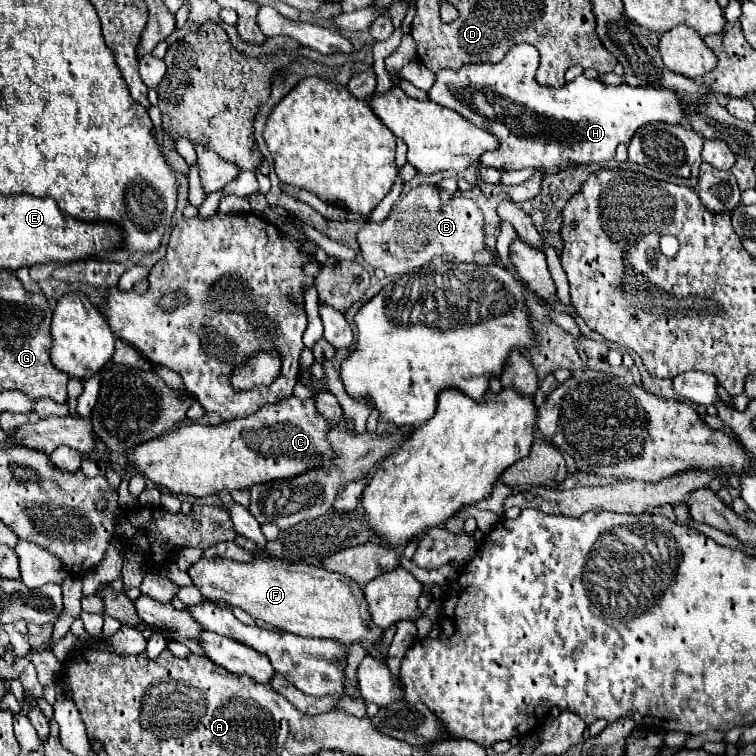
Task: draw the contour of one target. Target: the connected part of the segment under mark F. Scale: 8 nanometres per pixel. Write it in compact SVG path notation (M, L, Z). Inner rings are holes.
M201 558L189 568L189 576L207 598L225 600L231 608L239 606L255 620L263 620L297 636L329 638L343 644L359 642L365 650L379 644L383 636L383 630L371 620L359 584L339 572L293 564L279 558L255 558L253 562Z

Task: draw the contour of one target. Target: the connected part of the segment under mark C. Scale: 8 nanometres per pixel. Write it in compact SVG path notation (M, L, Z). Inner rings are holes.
M295 396L263 406L249 418L237 418L231 422L221 422L219 426L203 426L203 424L189 424L171 430L163 438L153 438L129 450L129 462L137 466L137 472L143 474L155 486L167 488L173 494L189 494L189 496L209 496L219 494L223 490L249 490L255 484L267 484L273 480L287 480L295 478L309 470L331 470L335 464L335 450L327 442L327 434L331 432L331 424L317 412L315 398L299 400Z

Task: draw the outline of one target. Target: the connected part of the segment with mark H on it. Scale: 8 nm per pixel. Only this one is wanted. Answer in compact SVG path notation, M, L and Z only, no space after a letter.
M517 44L497 64L471 64L471 66L463 66L459 72L441 70L437 74L437 80L429 90L429 98L441 106L459 112L463 118L495 134L495 138L499 140L495 154L481 156L485 166L493 166L499 170L543 168L547 174L557 174L561 170L567 170L567 166L585 168L587 164L613 160L615 148L621 142L629 142L635 130L649 122L667 122L667 124L685 122L685 104L675 90L657 88L649 84L629 86L625 82L619 86L611 86L601 80L589 80L585 76L577 76L573 82L567 82L563 88L545 88L535 80L539 62L540 55L535 46Z

